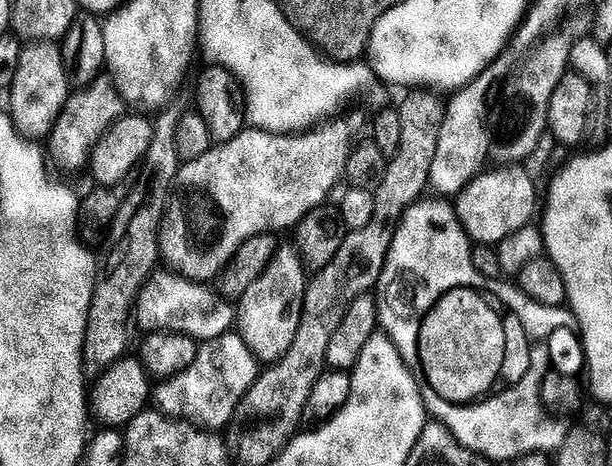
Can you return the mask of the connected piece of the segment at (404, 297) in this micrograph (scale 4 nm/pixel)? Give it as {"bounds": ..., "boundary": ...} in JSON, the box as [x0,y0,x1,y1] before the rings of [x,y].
{"bounds":[376,197,484,380],"boundary":[[[433,197],[415,202],[399,222],[382,280],[376,287],[381,329],[396,344],[406,367],[419,380],[423,361],[418,332],[427,324],[422,320],[422,314],[434,314],[434,300],[440,294],[450,294],[460,284],[480,284],[484,280],[472,264],[472,239],[466,235],[457,209],[441,197]]]}

